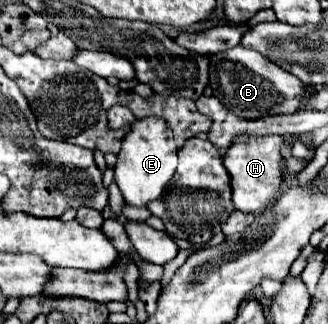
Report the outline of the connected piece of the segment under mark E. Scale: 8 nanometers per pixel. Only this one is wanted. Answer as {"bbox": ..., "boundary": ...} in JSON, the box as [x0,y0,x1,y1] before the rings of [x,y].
{"bbox":[114,116,176,206],"boundary":[[[150,116],[136,120],[122,140],[122,150],[114,166],[114,182],[118,184],[124,202],[130,206],[148,206],[156,200],[176,170],[176,142],[172,130],[162,118]]]}

